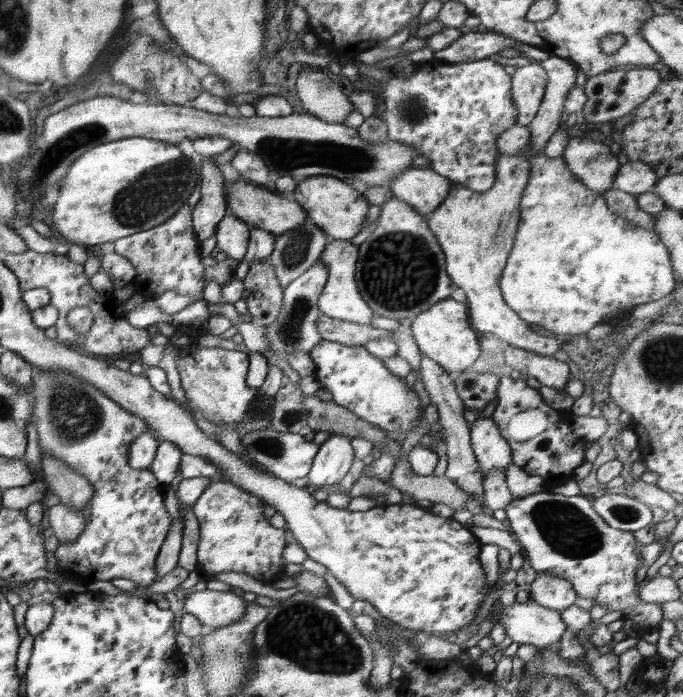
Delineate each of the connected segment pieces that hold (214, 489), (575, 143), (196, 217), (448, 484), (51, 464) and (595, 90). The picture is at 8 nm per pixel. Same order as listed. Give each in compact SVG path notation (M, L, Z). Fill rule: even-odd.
M213 480L194 502L192 510L199 522L197 570L205 579L219 572L244 572L262 582L272 584L284 568L282 552L286 548L286 532L270 524L264 517L267 503L260 497L224 480Z
M571 137L562 152L566 166L590 190L601 195L613 188L614 176L620 162L609 146L596 142L590 137Z
M215 156L206 157L200 163L201 166L201 197L198 204L194 206L194 210L191 211L191 218L193 221L193 230L197 240L202 242L212 238L215 235L218 223L220 223L227 216L227 204L226 198L226 181L222 172L220 172L220 166L214 162Z
M407 457L398 459L387 484L398 489L402 495L412 496L414 503L420 500L430 500L434 504L446 504L455 511L464 509L466 506L467 494L452 480L444 475L417 475L411 469Z
M42 452L41 466L48 491L59 496L62 504L83 510L94 494L93 487L83 476L68 468L66 462L60 462L46 452Z
M614 67L610 71L590 76L584 85L586 93L586 104L582 108L581 118L586 123L595 126L600 123L615 121L621 116L626 116L634 112L634 109L650 97L658 84L660 84L660 74L651 67Z

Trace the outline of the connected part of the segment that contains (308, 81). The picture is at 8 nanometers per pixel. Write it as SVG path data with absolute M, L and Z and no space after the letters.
M300 70L296 92L301 106L326 122L342 123L355 109L348 96L322 70Z

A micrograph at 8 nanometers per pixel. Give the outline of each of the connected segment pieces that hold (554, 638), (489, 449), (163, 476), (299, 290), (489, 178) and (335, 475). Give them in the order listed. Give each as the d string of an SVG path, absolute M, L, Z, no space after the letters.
M532 600L525 603L514 602L510 606L504 606L498 615L500 618L498 620L496 617L497 622L504 626L506 636L512 638L512 642L532 644L538 648L547 648L551 644L559 642L567 628L567 624L563 622L558 611L538 606Z
M479 416L469 427L471 447L483 476L496 468L505 472L508 464L513 462L512 452L507 440L500 434L494 418Z
M161 439L154 462L148 466L148 469L154 473L158 482L165 486L174 480L179 470L182 454L180 447L174 442Z
M318 259L305 274L292 280L287 289L283 290L282 310L278 314L278 320L265 327L271 350L277 355L287 357L292 352L309 353L316 344L321 342L322 338L316 324L316 319L321 313L318 310L318 299L325 288L328 276L326 264L323 264L322 259Z
M488 58L465 63L444 62L440 66L422 63L410 76L399 77L394 74L392 79L382 82L381 87L383 92L374 92L377 102L375 114L385 120L388 138L414 145L434 172L462 184L464 188L486 192L494 186L496 160L501 155L496 140L502 132L516 125L518 116L518 109L512 103L511 76L500 63Z
M332 434L322 441L309 470L308 482L313 489L327 488L332 490L348 474L354 459L354 448L351 439L343 435Z

